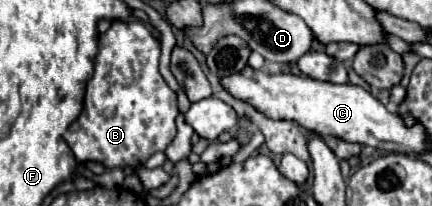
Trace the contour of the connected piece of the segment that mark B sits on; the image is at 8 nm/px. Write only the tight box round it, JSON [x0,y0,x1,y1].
[63,20,177,168]

